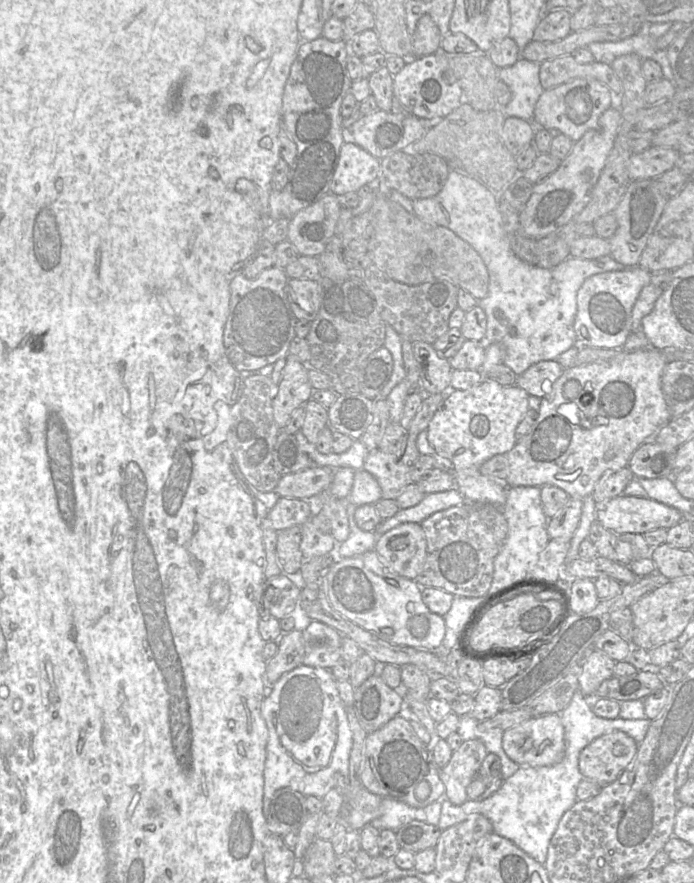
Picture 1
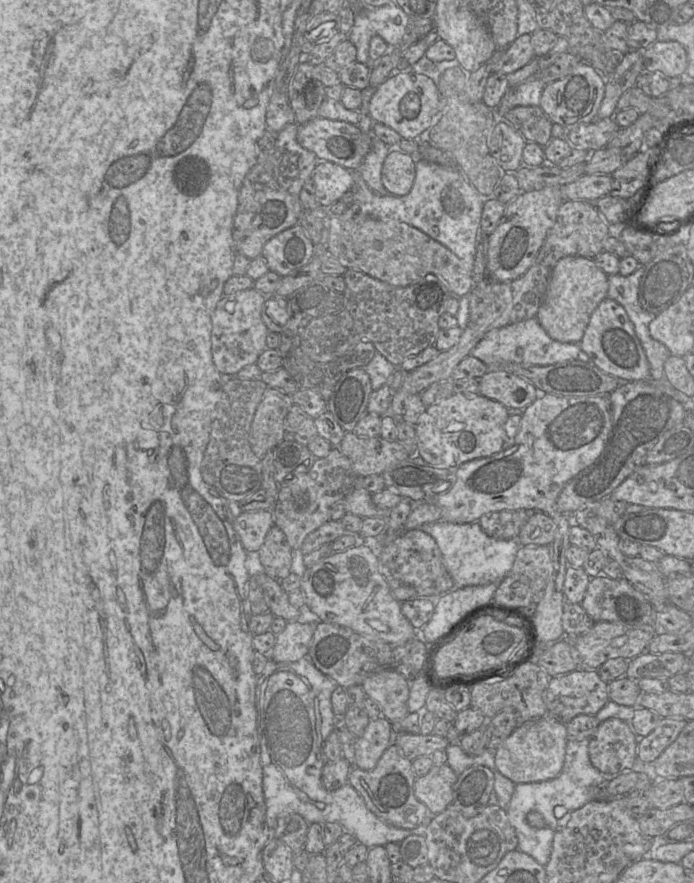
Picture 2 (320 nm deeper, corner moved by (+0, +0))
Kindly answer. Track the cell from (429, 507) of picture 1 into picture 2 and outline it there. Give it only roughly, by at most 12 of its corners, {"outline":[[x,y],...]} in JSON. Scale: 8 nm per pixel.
{"outline":[[478,522],[420,529],[436,541],[454,588],[499,583],[518,539]]}

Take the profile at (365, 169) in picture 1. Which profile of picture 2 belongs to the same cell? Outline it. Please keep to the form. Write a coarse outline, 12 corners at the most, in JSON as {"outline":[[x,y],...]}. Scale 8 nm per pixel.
{"outline":[[318,161],[311,181],[317,201],[329,207],[354,183],[348,169]]}

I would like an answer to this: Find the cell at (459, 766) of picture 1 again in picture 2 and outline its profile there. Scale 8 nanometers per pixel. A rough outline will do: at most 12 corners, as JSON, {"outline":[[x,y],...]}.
{"outline":[[446,763],[416,778],[414,793],[431,815],[453,800],[458,775]]}

